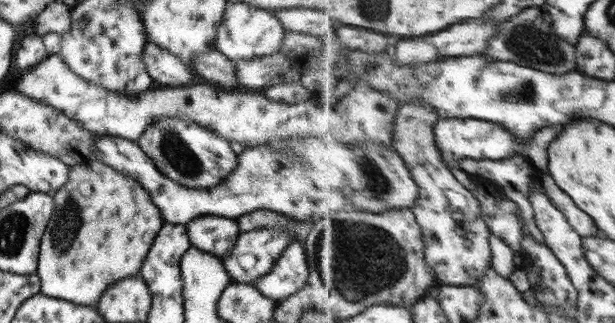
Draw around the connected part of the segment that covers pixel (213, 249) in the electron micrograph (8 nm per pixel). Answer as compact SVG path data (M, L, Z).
M205 215L184 225L191 247L220 260L231 256L238 236L242 234L236 219L220 216Z

